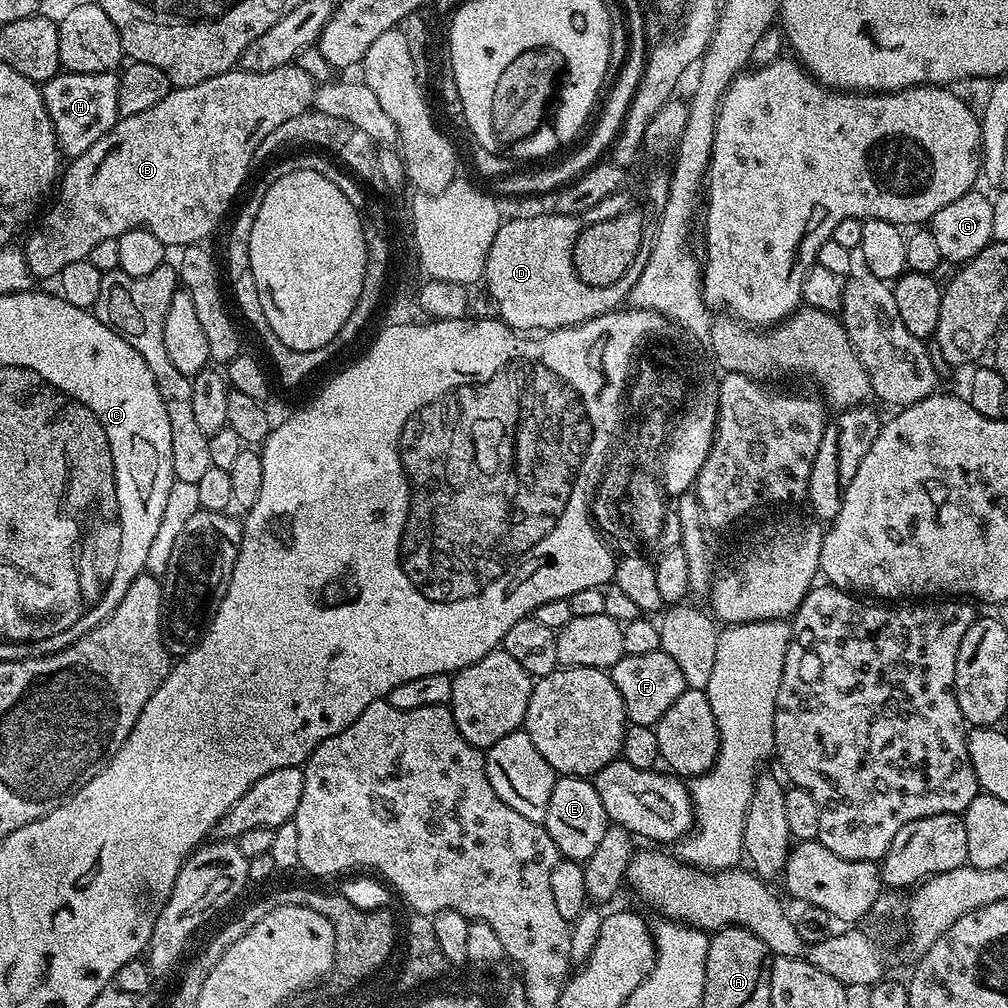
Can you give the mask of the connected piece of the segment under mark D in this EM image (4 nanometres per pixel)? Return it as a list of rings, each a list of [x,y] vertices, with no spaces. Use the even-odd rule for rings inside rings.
[[[547,215],[520,216],[517,220],[505,219],[500,225],[498,234],[494,234],[494,242],[490,246],[484,267],[483,283],[498,302],[501,311],[499,319],[524,334],[543,334],[559,328],[569,328],[590,318],[598,318],[607,312],[615,312],[621,307],[617,300],[608,300],[608,292],[612,292],[612,284],[590,286],[582,282],[582,278],[578,278],[572,261],[572,251],[576,239],[580,237],[581,221],[575,216]]]

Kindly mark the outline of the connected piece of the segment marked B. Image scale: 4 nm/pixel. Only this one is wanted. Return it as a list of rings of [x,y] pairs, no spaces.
[[[294,62],[286,66],[278,66],[278,70],[266,70],[265,72],[233,70],[218,74],[214,78],[206,78],[206,82],[198,82],[198,86],[173,88],[166,94],[166,98],[162,98],[162,102],[158,102],[158,106],[150,106],[150,110],[142,110],[142,114],[117,119],[115,126],[102,138],[98,138],[98,142],[94,142],[94,146],[90,146],[90,150],[86,150],[80,156],[71,157],[69,164],[72,165],[69,168],[67,165],[59,177],[58,187],[54,192],[56,201],[53,202],[52,209],[45,214],[40,229],[30,233],[28,241],[23,241],[24,257],[33,277],[59,277],[60,272],[66,270],[66,266],[70,266],[70,262],[87,260],[90,250],[94,250],[94,246],[98,246],[98,242],[116,240],[122,234],[126,234],[126,230],[135,228],[144,227],[146,230],[150,230],[154,234],[154,238],[158,238],[166,246],[172,246],[172,244],[196,246],[204,242],[204,239],[219,226],[220,219],[227,214],[232,199],[239,194],[240,187],[243,186],[244,179],[248,176],[248,171],[254,167],[254,150],[258,150],[258,146],[262,146],[262,138],[266,138],[266,134],[270,134],[270,130],[278,130],[278,126],[282,126],[282,122],[286,122],[286,118],[294,118],[298,114],[309,111],[313,107],[317,87],[318,84],[310,78],[310,75],[306,74],[305,70],[300,70]]]

